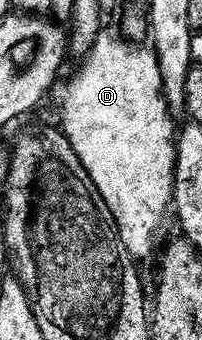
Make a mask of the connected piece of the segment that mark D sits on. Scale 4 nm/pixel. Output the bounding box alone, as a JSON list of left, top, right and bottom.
[60,33,176,261]

